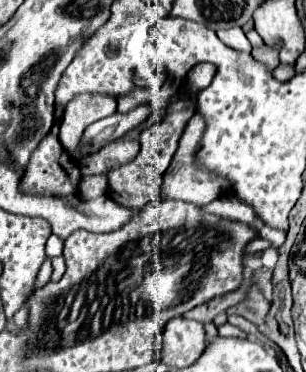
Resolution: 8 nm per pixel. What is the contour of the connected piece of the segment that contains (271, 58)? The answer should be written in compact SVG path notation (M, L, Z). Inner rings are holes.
M263 45L259 49L253 49L253 57L259 59L261 63L265 63L269 69L275 69L277 63L279 63L279 59L277 59L277 47Z

